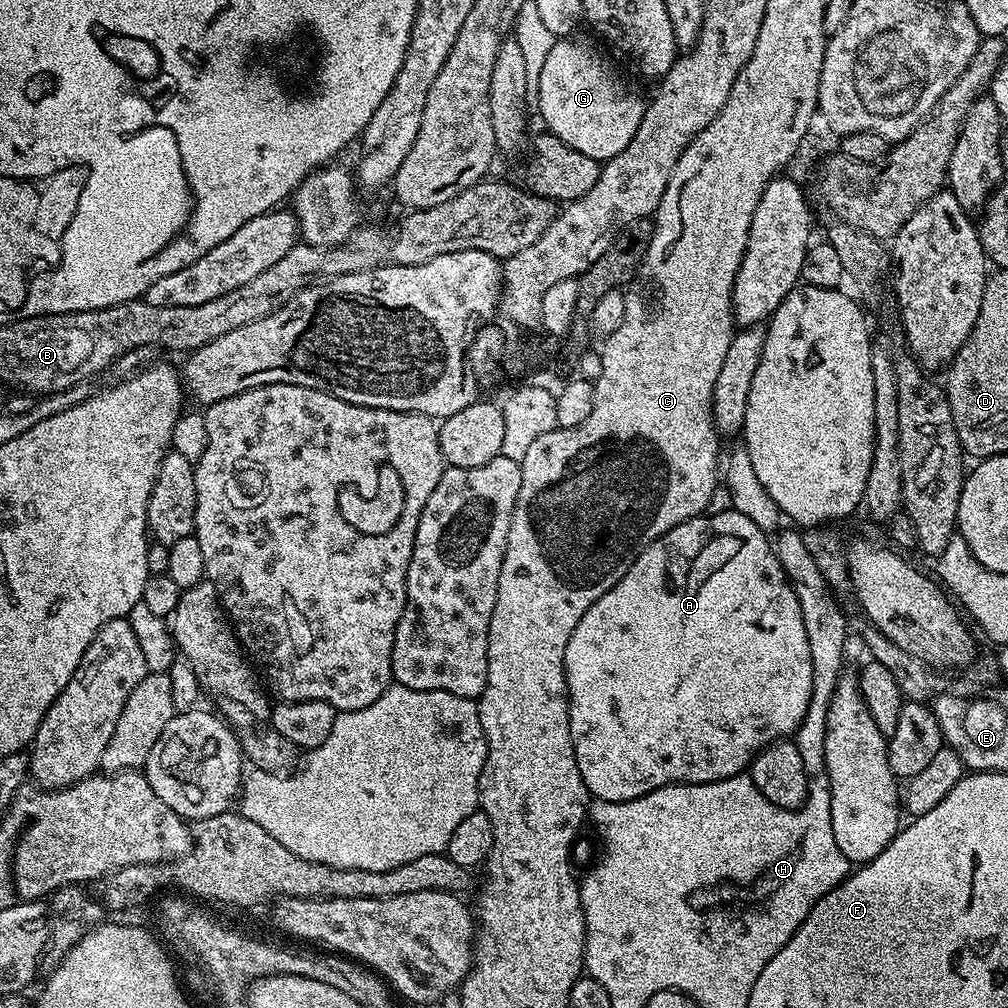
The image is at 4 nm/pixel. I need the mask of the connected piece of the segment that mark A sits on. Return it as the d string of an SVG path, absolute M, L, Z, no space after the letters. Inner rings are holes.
M725 510L708 515L690 518L646 546L646 550L638 554L634 566L622 574L620 581L606 590L606 594L602 594L602 598L586 610L586 614L582 614L582 622L578 622L578 626L574 626L574 634L570 634L564 659L570 734L582 782L586 782L589 793L595 799L623 802L667 784L709 784L741 775L762 749L781 738L791 737L791 732L805 723L804 715L810 706L812 693L810 644L806 642L802 606L798 606L798 598L784 577L784 567L778 562L773 541L765 532L758 530L746 514Z

